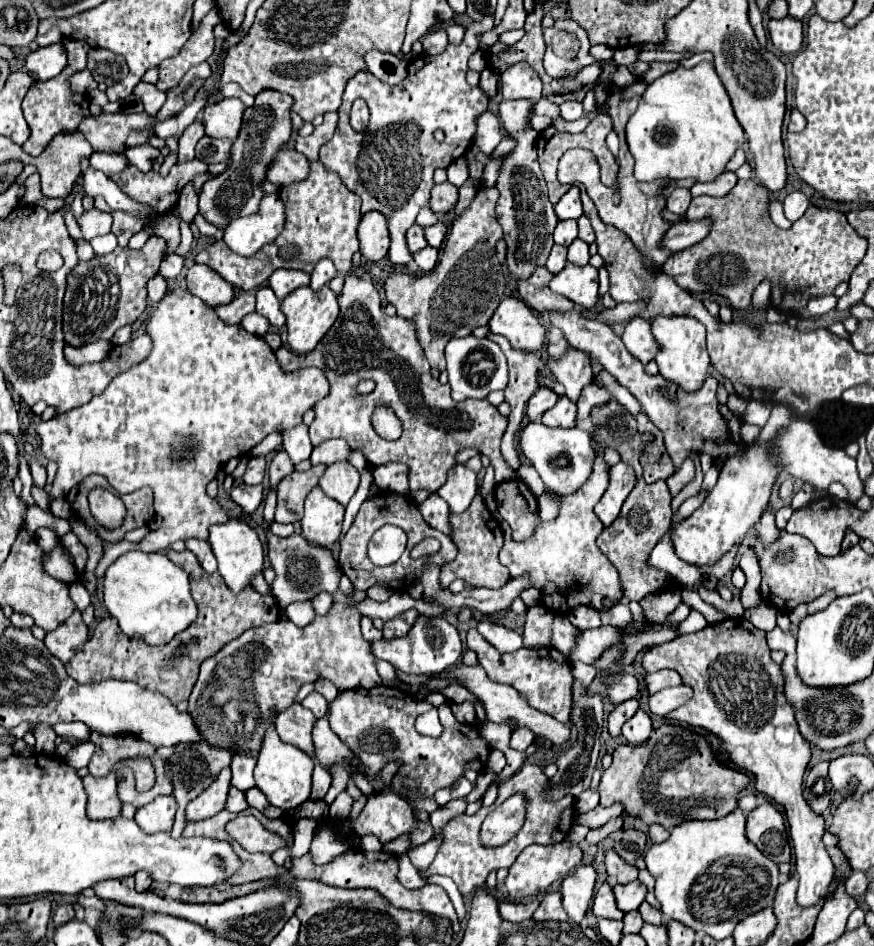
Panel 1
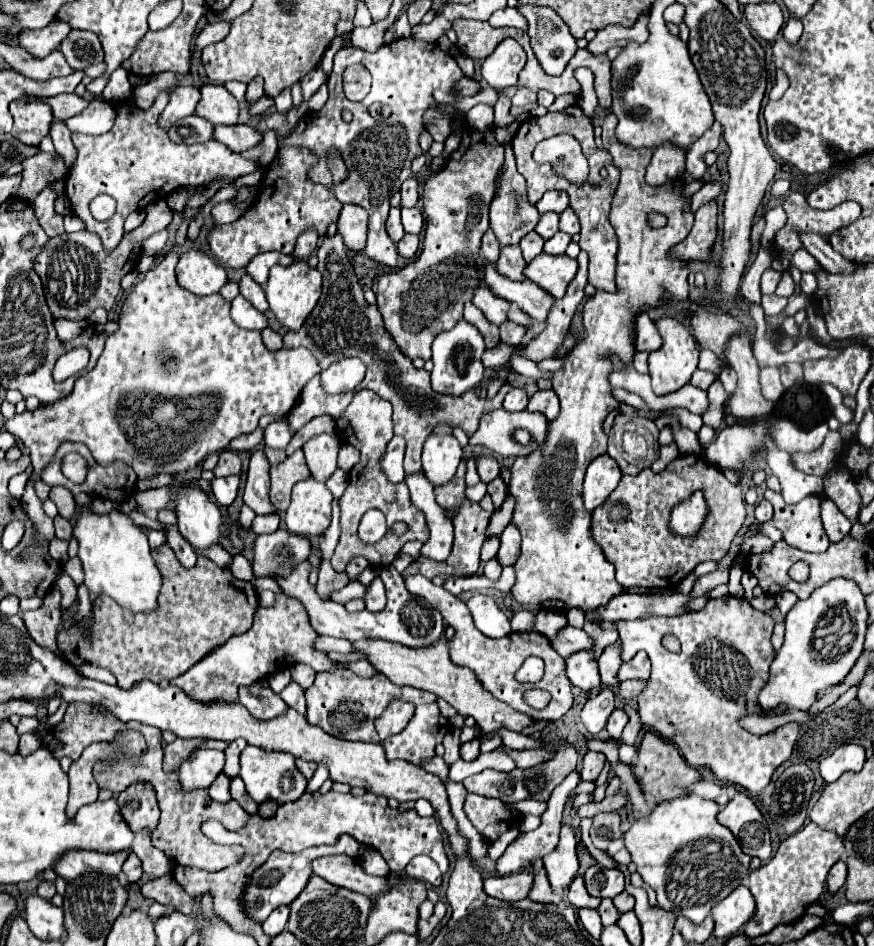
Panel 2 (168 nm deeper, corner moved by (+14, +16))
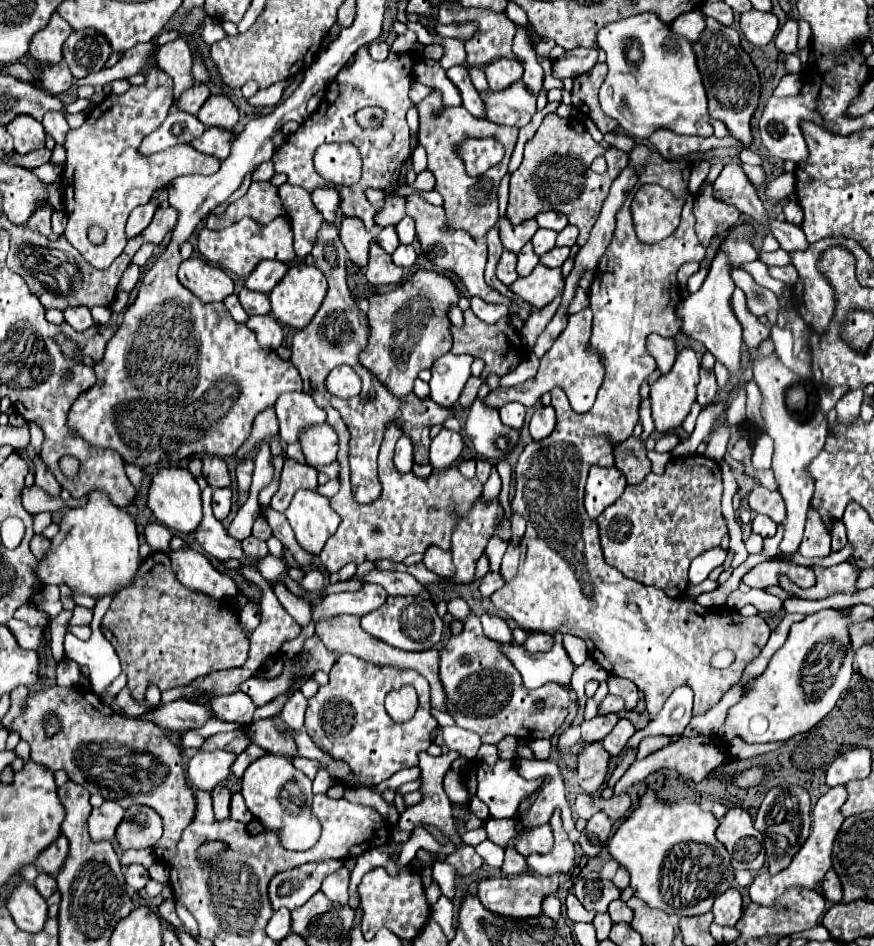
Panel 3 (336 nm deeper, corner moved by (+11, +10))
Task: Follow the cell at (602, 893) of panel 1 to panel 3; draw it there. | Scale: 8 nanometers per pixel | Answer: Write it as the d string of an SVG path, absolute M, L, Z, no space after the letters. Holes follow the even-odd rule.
M568 894L566 898L566 916L572 920L572 922L592 922L592 918L596 914L584 910L584 906L580 906L578 898L574 894Z

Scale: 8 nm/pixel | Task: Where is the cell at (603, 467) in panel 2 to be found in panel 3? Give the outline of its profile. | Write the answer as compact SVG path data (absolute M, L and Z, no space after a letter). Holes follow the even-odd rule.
M592 466L586 482L584 506L590 518L598 518L610 504L614 504L626 488L626 478L618 468Z

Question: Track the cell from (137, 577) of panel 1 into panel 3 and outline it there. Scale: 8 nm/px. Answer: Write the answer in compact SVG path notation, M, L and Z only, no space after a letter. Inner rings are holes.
M90 490L88 502L64 512L60 520L60 532L50 540L50 548L34 570L34 576L44 586L66 584L74 594L88 594L102 598L112 590L128 586L140 568L138 558L138 532L132 516L114 506L102 490Z

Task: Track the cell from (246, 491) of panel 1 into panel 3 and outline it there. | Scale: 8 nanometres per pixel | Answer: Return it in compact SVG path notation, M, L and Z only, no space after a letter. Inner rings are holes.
M230 488L214 490L212 510L214 510L214 516L216 516L218 520L224 520L224 518L230 514L230 506L232 506L232 490L230 490Z

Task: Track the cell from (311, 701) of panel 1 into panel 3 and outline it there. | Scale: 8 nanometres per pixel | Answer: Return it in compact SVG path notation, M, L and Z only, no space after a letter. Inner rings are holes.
M296 692L294 696L288 698L280 716L288 730L300 730L304 724L304 712L306 712L306 698L302 692Z

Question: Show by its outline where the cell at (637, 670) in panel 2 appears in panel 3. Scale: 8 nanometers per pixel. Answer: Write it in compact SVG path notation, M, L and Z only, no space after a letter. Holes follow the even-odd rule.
M610 676L608 678L608 686L610 686L610 694L616 694L616 696L622 696L624 698L624 710L634 710L638 700L640 700L640 694L638 694L638 688L634 682L628 682L624 678L616 678L616 676Z

